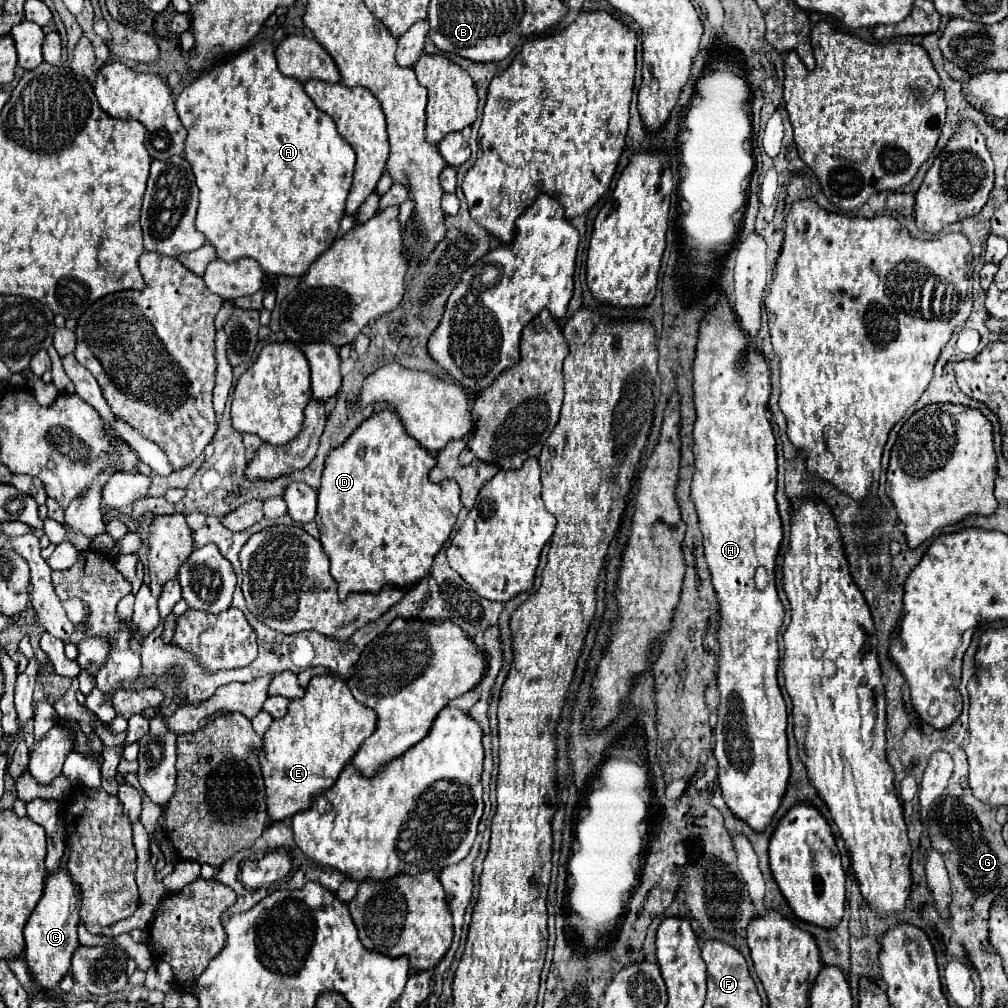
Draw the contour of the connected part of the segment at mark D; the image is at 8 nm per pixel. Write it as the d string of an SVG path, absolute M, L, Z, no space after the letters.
M388 409L364 419L342 447L328 453L326 467L322 471L322 485L318 489L316 523L320 527L320 543L330 559L330 573L338 581L338 595L342 601L350 593L378 593L384 585L412 587L428 575L432 559L450 537L462 507L456 481L430 481L428 473L434 465L434 455L420 447L420 443L406 433L400 417Z

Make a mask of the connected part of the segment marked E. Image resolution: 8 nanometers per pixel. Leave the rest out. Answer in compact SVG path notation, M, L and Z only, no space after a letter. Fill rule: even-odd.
M314 677L306 687L306 695L290 701L288 713L282 719L274 719L262 737L264 747L258 761L266 785L268 817L282 821L310 807L310 799L336 783L340 771L374 729L376 711L358 703L340 677ZM320 739L326 739L326 744L318 745L322 743Z

